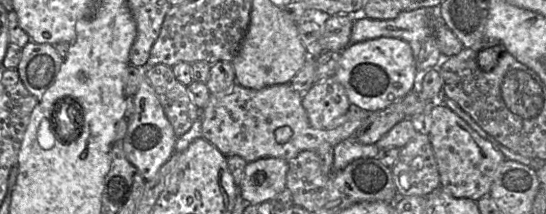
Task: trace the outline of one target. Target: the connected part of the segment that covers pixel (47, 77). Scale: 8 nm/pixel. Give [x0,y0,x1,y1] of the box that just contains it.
[16,41,62,100]

